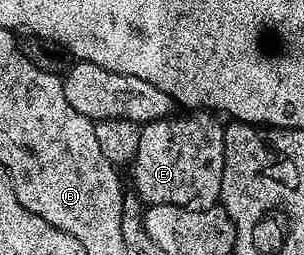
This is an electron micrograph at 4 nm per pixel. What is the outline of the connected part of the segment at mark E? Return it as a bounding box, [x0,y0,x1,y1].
[131,110,225,208]

